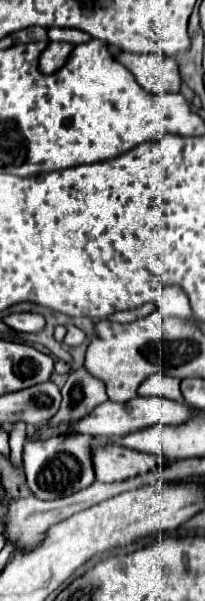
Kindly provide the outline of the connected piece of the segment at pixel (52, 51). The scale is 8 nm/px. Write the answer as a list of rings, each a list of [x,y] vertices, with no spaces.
[[[48,43],[48,47],[40,53],[40,71],[42,73],[54,73],[58,71],[64,61],[68,59],[70,51],[72,51],[74,45],[70,43]]]

